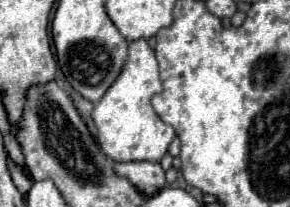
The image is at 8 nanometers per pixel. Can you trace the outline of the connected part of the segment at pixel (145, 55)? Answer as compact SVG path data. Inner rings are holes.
M131 41L129 57L121 75L107 89L103 99L93 109L93 121L97 125L97 141L107 157L113 161L161 161L175 137L175 129L159 119L153 111L151 99L161 93L161 79L155 53L147 41Z

